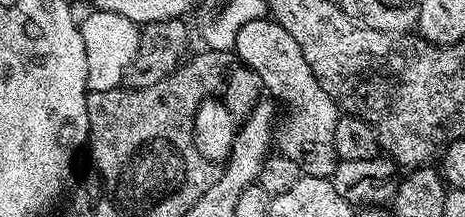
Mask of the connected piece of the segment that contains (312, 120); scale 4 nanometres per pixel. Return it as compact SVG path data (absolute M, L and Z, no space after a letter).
M265 17L242 25L237 33L234 55L240 58L238 60L243 66L249 67L261 78L263 90L268 95L272 94L273 100L281 99L288 106L288 116L285 119L283 116L274 128L275 150L281 155L290 157L290 161L298 161L301 172L305 175L323 179L331 177L338 162L334 149L334 129L342 112L336 106L336 101L328 96L326 89L322 89L322 85L314 77L310 65L306 65L306 57L302 57L302 49L298 49L298 41L294 41L294 37L290 37L290 33L282 25Z

